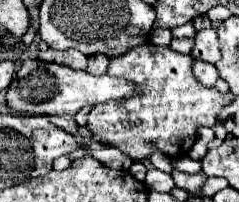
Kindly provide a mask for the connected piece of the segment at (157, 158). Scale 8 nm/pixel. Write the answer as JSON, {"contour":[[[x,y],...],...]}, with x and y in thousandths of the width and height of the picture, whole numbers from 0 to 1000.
{"contour":[[[649,723],[632,733],[632,762],[623,762],[623,802],[649,822],[649,832],[665,832],[665,842],[682,842],[682,851],[715,851],[715,792],[682,762],[682,752],[665,752]]]}

